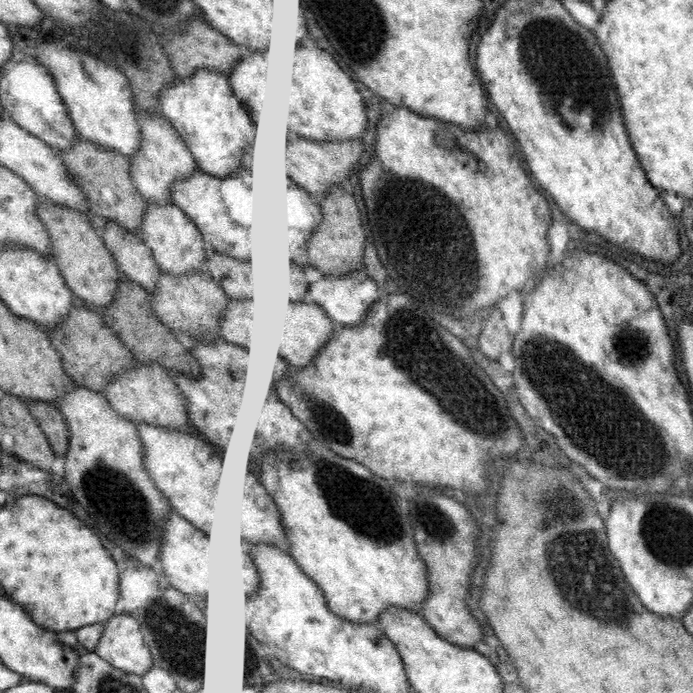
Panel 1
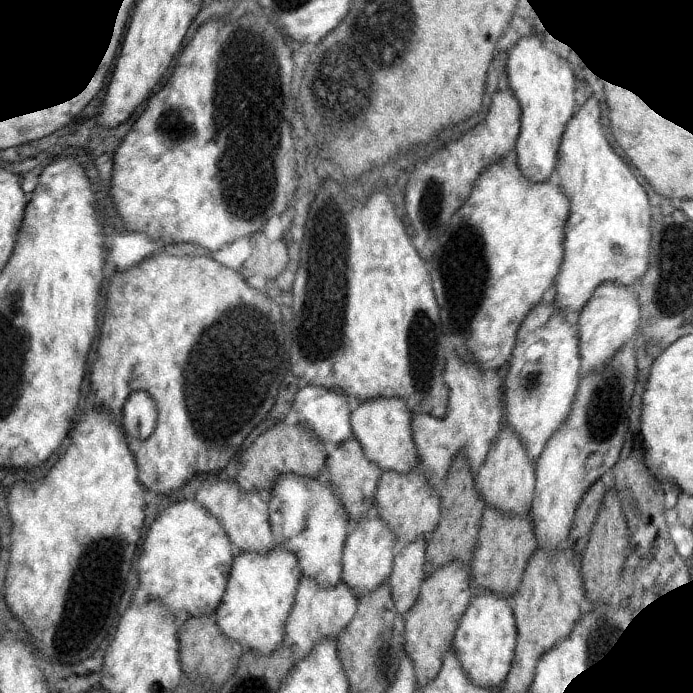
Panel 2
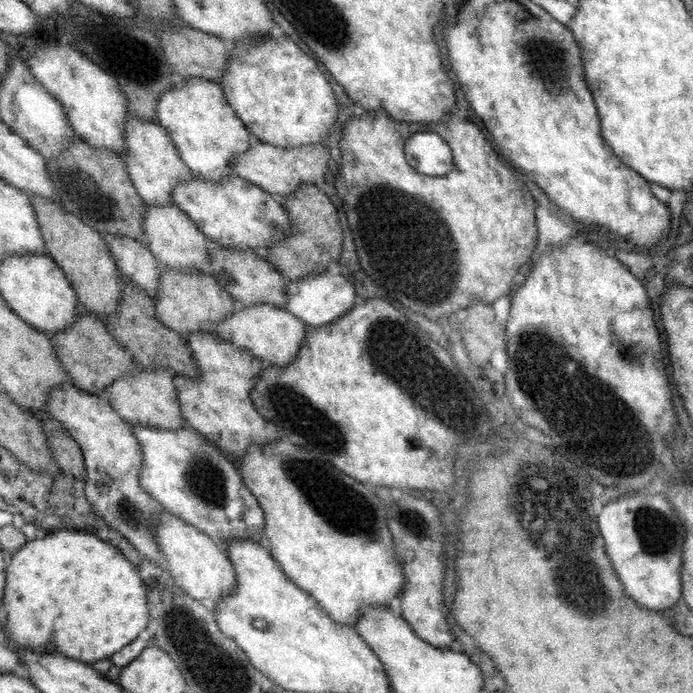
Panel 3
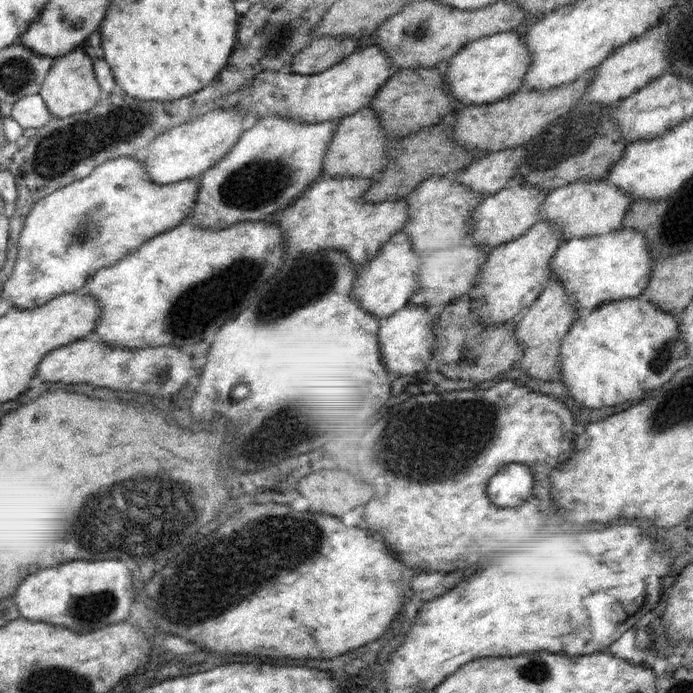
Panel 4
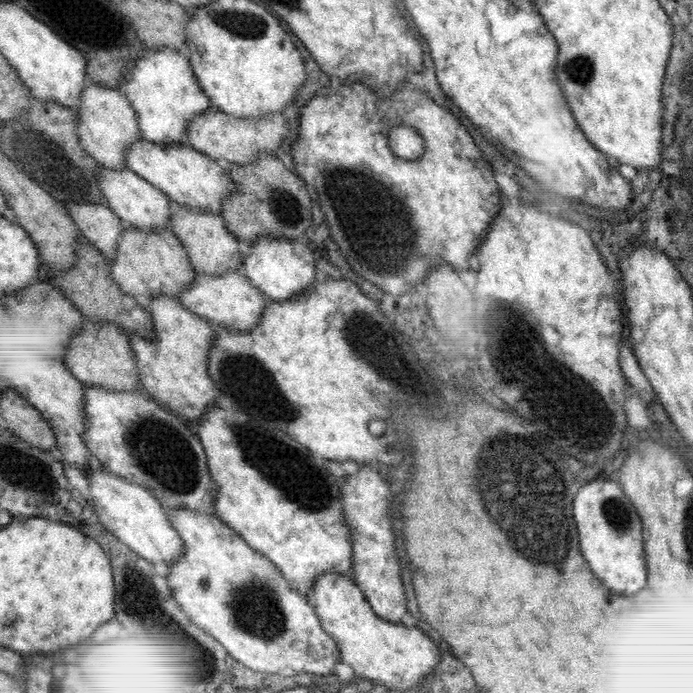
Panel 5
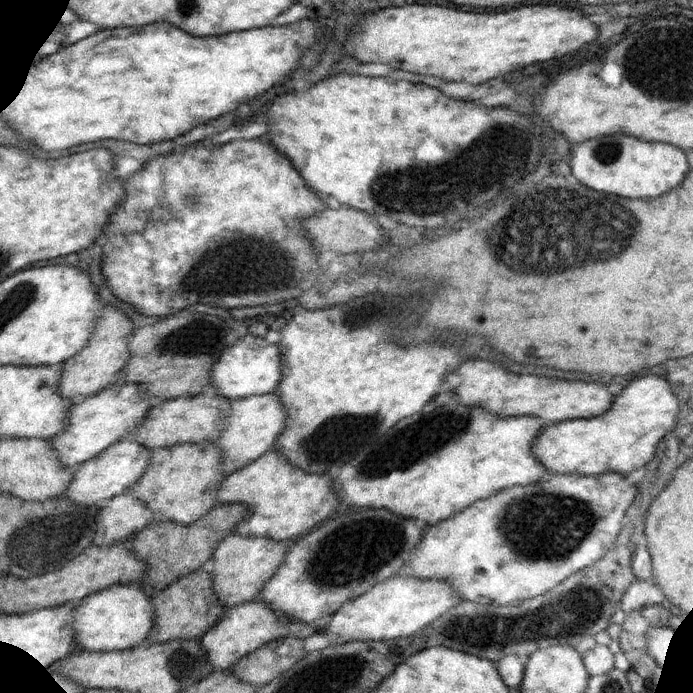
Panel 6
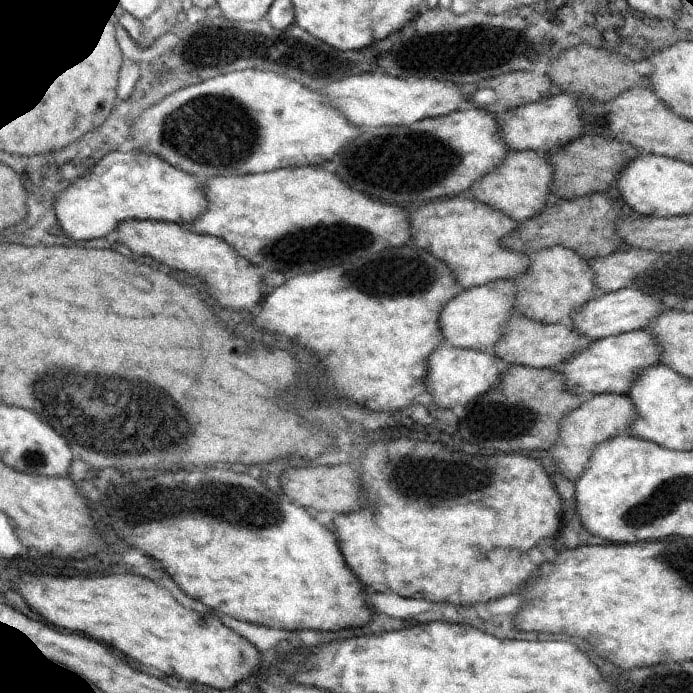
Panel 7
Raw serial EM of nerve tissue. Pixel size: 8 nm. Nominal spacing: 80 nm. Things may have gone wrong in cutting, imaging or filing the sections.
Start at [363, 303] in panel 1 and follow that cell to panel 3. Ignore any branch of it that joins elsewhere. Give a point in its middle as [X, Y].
[321, 299]

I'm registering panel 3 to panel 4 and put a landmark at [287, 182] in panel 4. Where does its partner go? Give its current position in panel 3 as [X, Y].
[189, 447]

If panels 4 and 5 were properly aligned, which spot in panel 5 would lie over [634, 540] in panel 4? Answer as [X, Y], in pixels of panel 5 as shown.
[431, 9]

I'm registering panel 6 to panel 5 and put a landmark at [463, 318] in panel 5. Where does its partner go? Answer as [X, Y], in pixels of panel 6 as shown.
[380, 226]

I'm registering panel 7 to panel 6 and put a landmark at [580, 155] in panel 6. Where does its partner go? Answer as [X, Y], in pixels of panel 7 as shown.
[58, 469]

